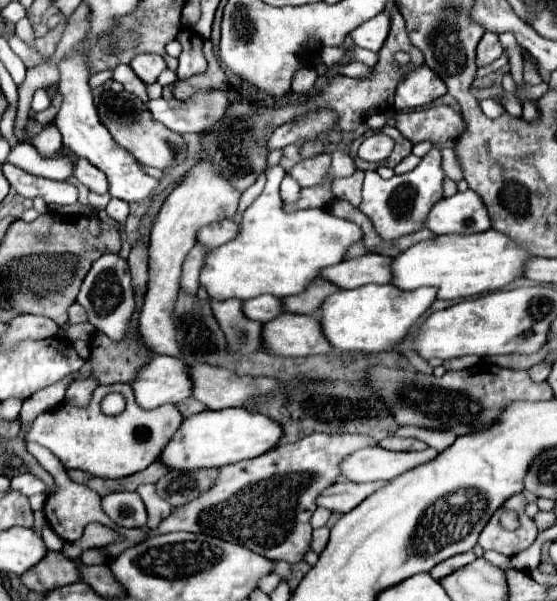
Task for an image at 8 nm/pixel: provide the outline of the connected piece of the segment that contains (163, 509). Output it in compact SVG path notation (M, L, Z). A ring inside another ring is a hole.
M144 484L136 492L142 496L142 500L146 504L146 510L148 510L148 526L156 528L156 524L160 524L160 520L164 520L164 516L170 514L172 506L156 494L156 486L154 484Z

